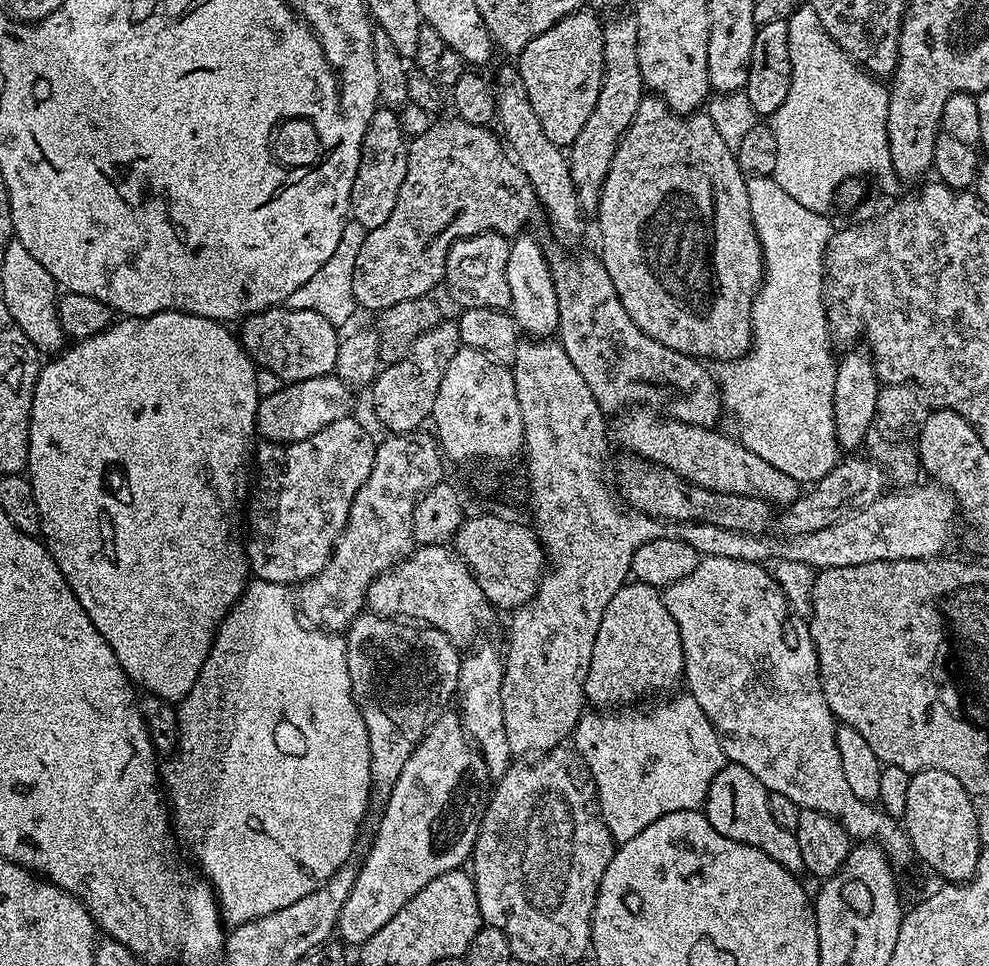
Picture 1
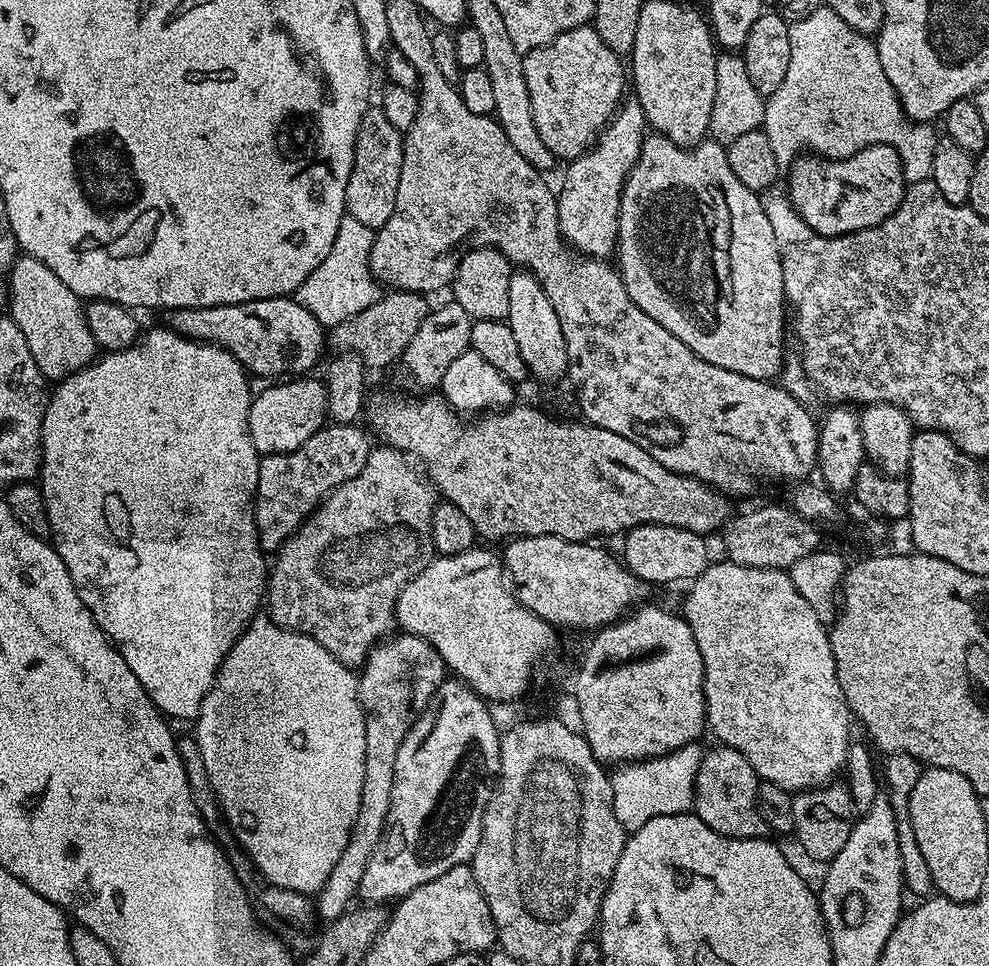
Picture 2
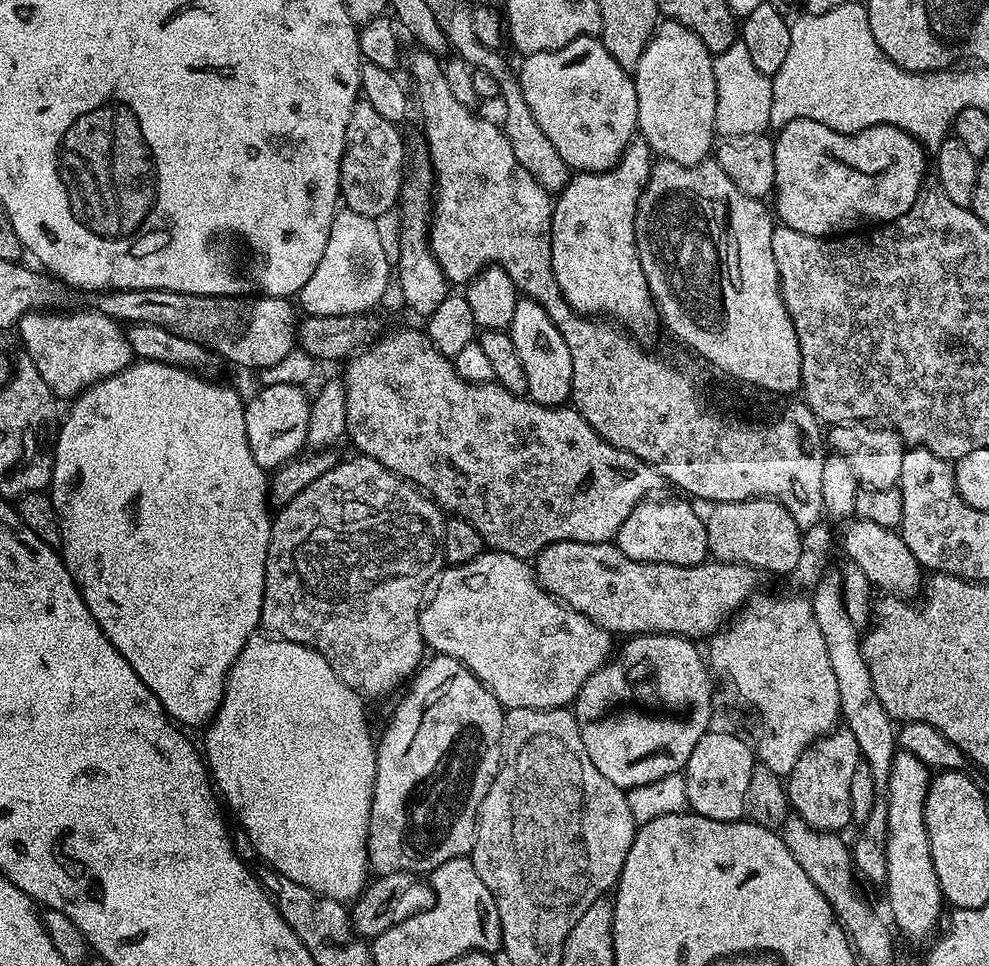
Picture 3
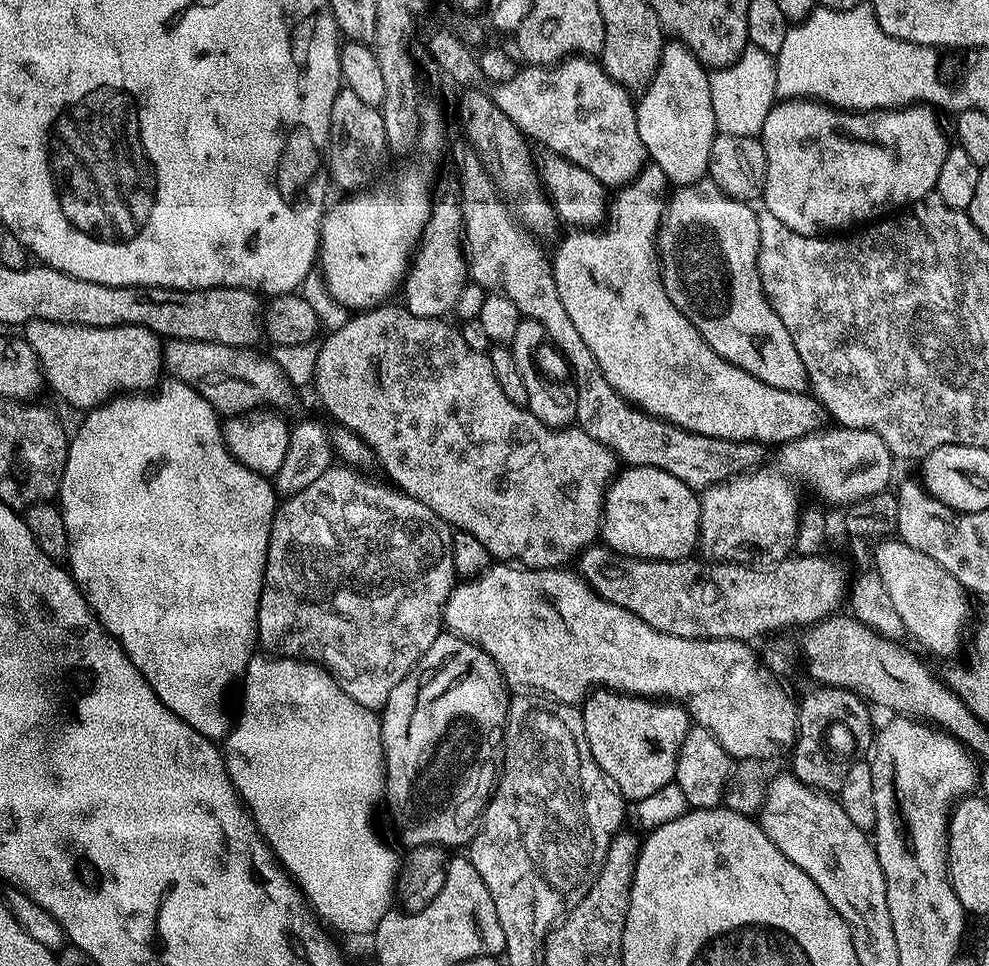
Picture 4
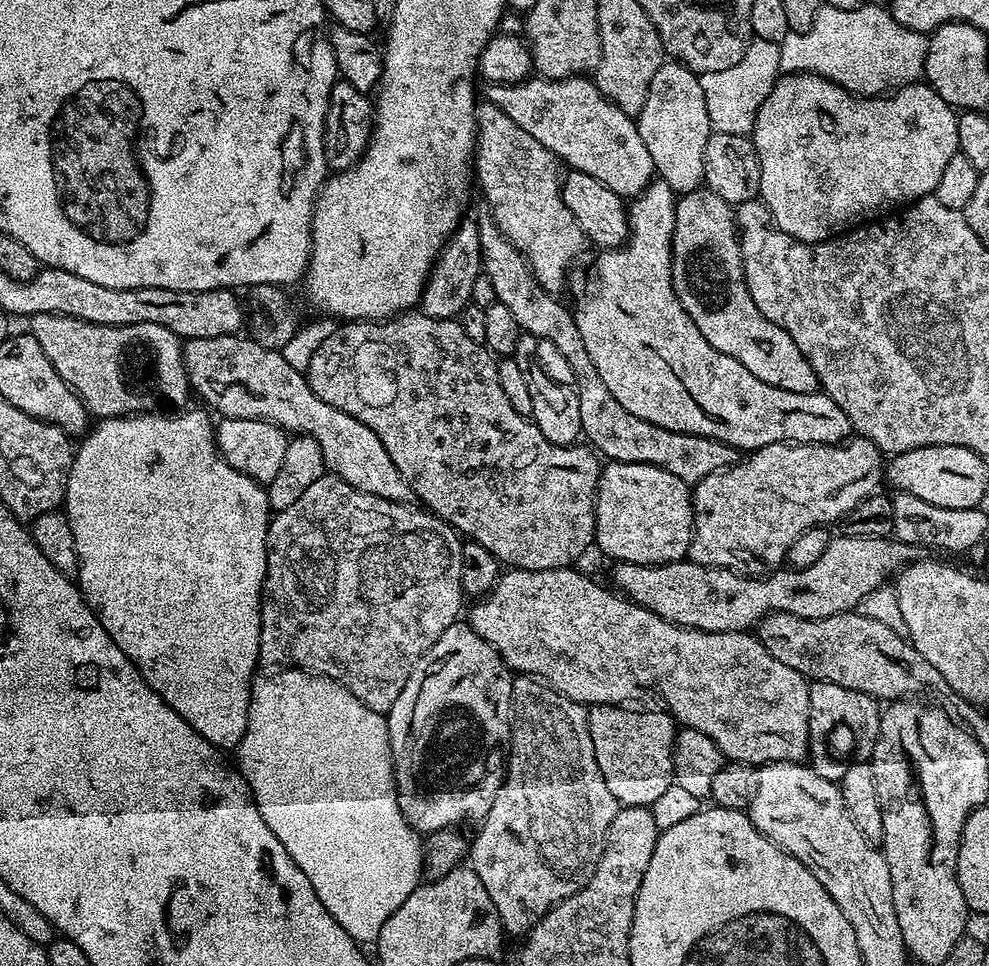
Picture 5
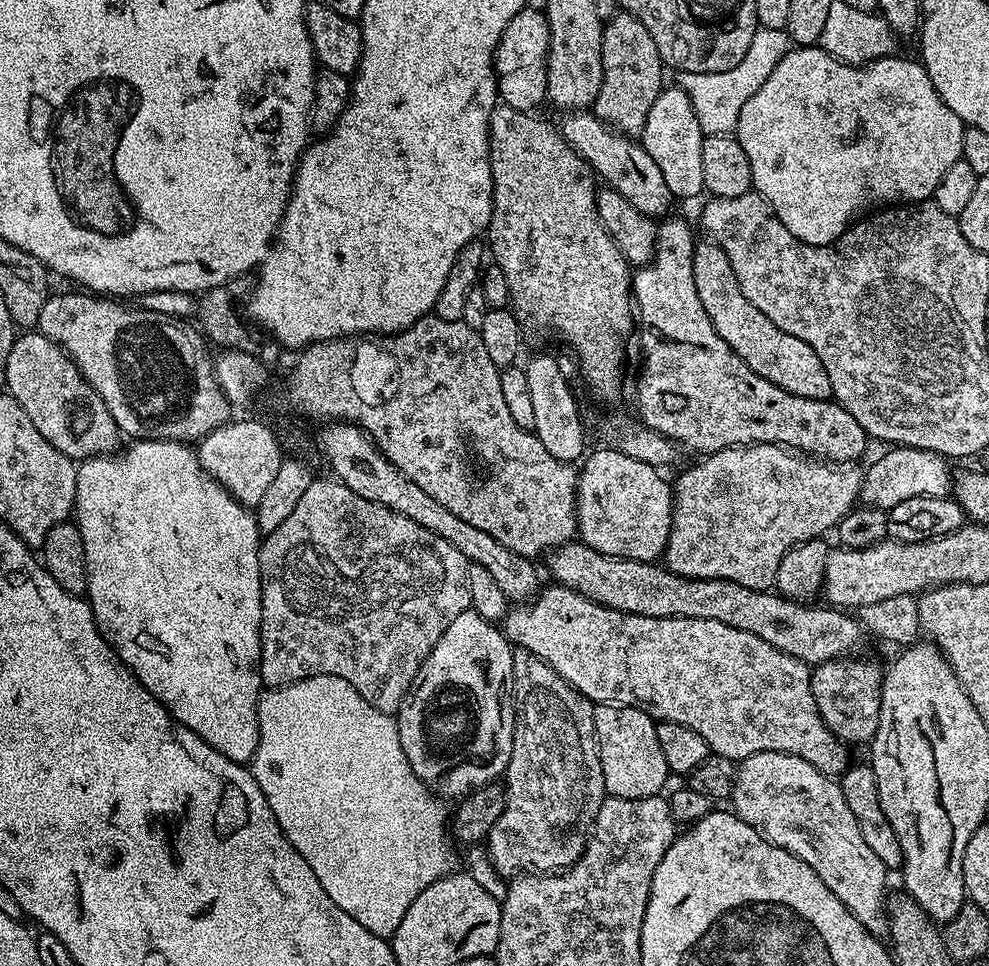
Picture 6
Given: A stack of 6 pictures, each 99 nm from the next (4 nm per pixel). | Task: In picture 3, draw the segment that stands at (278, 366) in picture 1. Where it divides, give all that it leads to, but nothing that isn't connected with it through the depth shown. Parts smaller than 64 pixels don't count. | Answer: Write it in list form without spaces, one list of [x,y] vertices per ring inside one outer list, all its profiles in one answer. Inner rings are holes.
[[[121,288],[99,293],[95,297],[95,311],[106,314],[111,320],[123,325],[150,322],[150,326],[162,326],[162,330],[170,330],[170,334],[178,334],[178,338],[190,338],[190,342],[198,342],[198,346],[208,349],[209,353],[221,356],[240,368],[261,370],[274,366],[276,362],[286,358],[298,344],[298,315],[292,309],[293,301],[283,296],[203,296],[202,294],[178,294],[174,290],[134,290]]]

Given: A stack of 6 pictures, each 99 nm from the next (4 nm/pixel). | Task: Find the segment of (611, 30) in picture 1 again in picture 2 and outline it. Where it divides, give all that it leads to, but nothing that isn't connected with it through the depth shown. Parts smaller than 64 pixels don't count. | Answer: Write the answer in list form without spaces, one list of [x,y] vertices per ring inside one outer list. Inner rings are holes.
[[[635,98],[625,99],[612,115],[612,121],[600,131],[600,137],[597,138],[595,144],[565,167],[568,169],[564,172],[564,181],[561,182],[560,188],[558,184],[556,198],[558,226],[568,247],[579,255],[608,258],[615,253],[620,217],[620,195],[634,162],[638,162],[647,128],[648,120],[644,117],[642,106]]]

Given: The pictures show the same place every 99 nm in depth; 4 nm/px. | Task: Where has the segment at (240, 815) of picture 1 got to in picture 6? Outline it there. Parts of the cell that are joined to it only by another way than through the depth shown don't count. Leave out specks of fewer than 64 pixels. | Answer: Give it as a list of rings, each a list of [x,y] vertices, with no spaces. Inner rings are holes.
[[[311,676],[305,680],[299,680],[293,684],[283,684],[281,688],[273,688],[265,691],[260,697],[258,710],[258,746],[254,750],[250,761],[250,771],[253,778],[258,782],[262,794],[266,794],[266,802],[270,802],[270,810],[274,810],[274,818],[278,826],[286,834],[286,838],[310,862],[310,870],[322,882],[322,890],[330,894],[330,898],[337,906],[342,906],[354,922],[362,922],[370,934],[390,938],[394,930],[398,930],[398,922],[406,915],[406,910],[410,910],[410,902],[426,890],[434,882],[438,882],[442,877],[449,875],[453,871],[456,856],[452,853],[453,837],[450,835],[450,812],[444,809],[445,801],[436,793],[431,792],[425,784],[412,772],[410,762],[402,750],[402,742],[398,734],[398,726],[395,719],[389,713],[378,710],[350,686],[337,676]]]

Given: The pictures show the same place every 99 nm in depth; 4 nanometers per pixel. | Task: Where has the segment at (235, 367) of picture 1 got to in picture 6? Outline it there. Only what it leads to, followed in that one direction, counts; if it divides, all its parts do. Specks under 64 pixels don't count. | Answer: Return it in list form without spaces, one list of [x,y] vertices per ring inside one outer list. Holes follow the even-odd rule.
[[[138,440],[121,454],[93,456],[76,469],[76,507],[74,523],[82,534],[86,550],[88,591],[86,599],[92,607],[92,617],[118,658],[158,698],[158,702],[182,726],[194,730],[202,742],[214,746],[218,754],[226,754],[236,764],[247,765],[258,746],[258,710],[262,695],[260,678],[260,619],[262,590],[260,589],[260,541],[262,533],[256,525],[253,509],[245,508],[200,465],[195,451],[178,440]]]

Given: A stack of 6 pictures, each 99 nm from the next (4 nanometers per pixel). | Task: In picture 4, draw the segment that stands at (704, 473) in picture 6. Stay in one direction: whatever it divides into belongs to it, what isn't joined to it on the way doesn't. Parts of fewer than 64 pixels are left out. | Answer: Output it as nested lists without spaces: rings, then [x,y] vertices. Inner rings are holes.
[[[839,426],[821,427],[819,430],[803,436],[797,440],[790,440],[779,449],[780,468],[760,466],[755,470],[715,484],[713,488],[703,489],[700,496],[700,542],[699,551],[705,557],[716,562],[731,562],[747,564],[749,566],[767,566],[777,564],[780,560],[787,560],[793,555],[796,546],[796,525],[800,523],[802,504],[796,501],[796,492],[790,481],[784,477],[784,472],[797,472],[805,476],[814,487],[820,491],[821,501],[830,500],[836,506],[847,506],[857,500],[866,498],[870,494],[878,494],[889,487],[892,480],[892,451],[870,430],[861,428],[842,428]]]

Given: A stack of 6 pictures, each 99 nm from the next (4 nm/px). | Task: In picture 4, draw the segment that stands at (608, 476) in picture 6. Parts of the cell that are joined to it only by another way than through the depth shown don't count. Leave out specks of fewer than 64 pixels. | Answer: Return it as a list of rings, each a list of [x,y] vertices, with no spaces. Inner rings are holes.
[[[651,466],[641,468],[627,467],[619,475],[619,478],[609,487],[608,495],[605,497],[604,514],[602,517],[602,540],[609,548],[613,548],[618,554],[623,556],[633,556],[636,560],[687,560],[697,551],[700,542],[700,496],[697,489],[686,486],[686,482],[678,482],[674,474],[666,474],[666,470],[658,470]]]

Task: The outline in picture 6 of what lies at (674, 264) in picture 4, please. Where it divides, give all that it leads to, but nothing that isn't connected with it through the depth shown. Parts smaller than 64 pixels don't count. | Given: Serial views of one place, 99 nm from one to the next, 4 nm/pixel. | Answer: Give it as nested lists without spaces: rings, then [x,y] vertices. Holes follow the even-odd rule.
[[[711,242],[697,243],[692,249],[692,273],[694,286],[698,290],[698,298],[702,302],[702,310],[710,314],[710,322],[714,322],[714,330],[718,330],[722,342],[754,370],[766,382],[774,382],[782,390],[794,394],[798,398],[814,398],[815,400],[833,399],[830,386],[830,374],[826,374],[826,366],[802,342],[802,338],[794,338],[794,334],[786,334],[786,330],[778,330],[746,294],[738,286],[738,278],[734,278],[734,270],[730,266],[730,258],[718,245]]]

